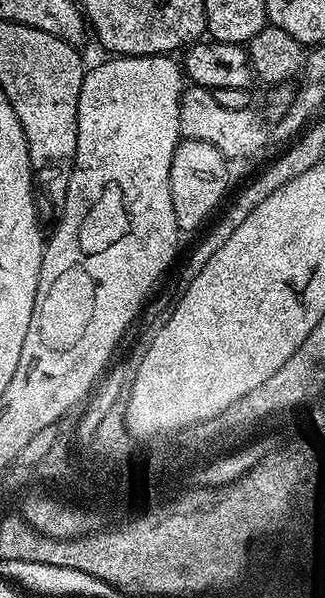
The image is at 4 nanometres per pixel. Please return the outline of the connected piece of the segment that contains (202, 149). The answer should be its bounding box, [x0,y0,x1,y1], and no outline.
[169,138,228,231]

